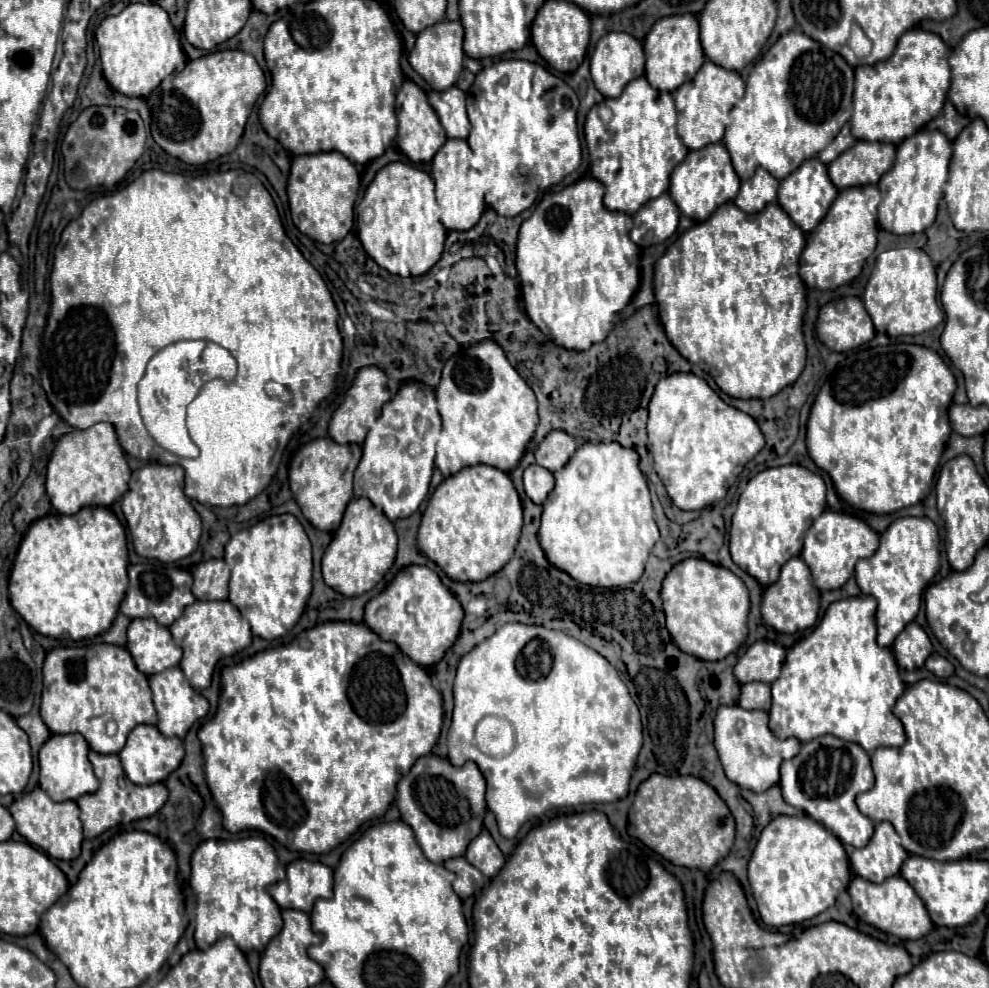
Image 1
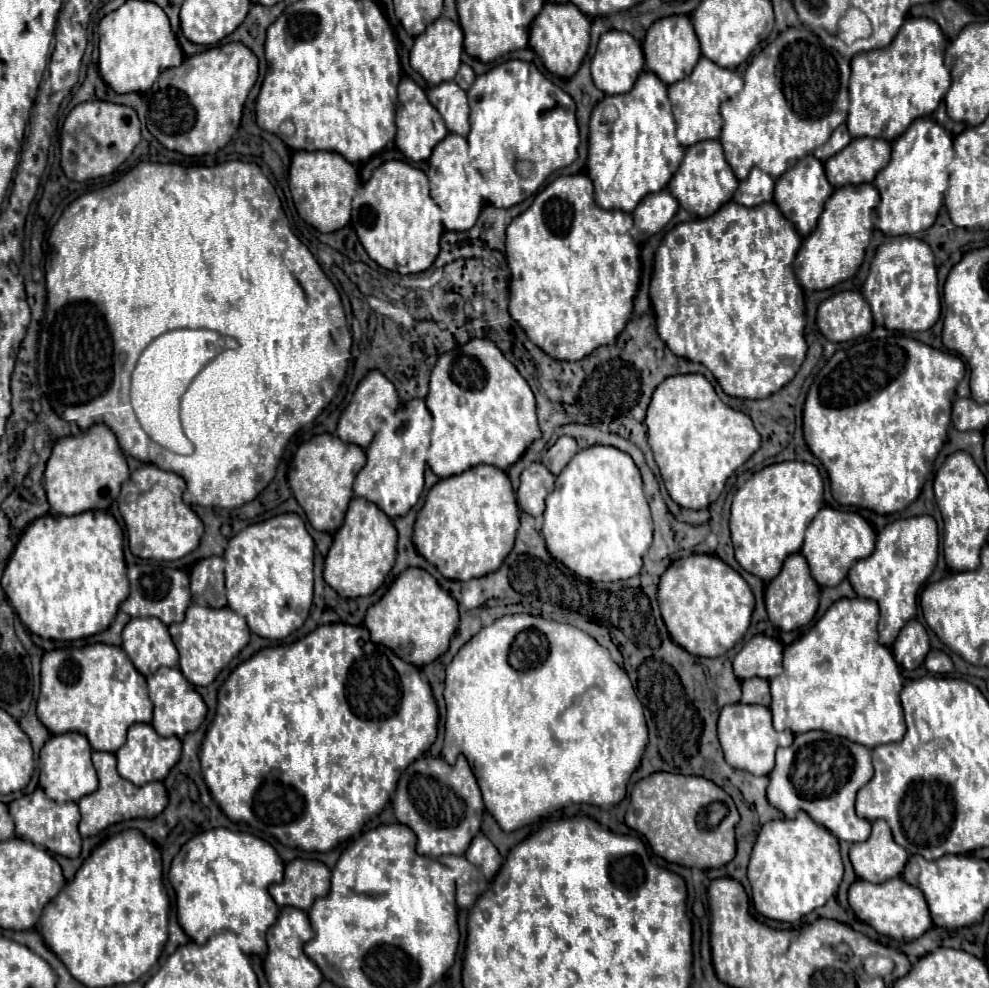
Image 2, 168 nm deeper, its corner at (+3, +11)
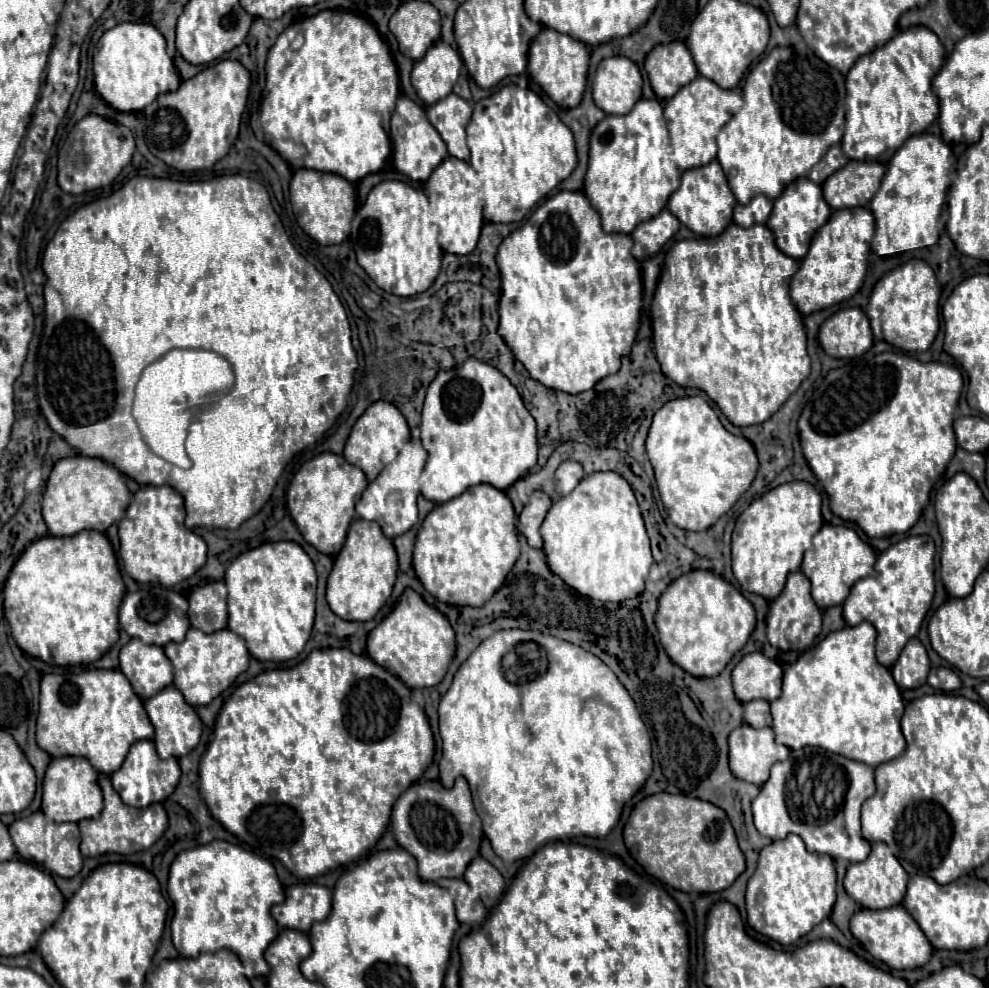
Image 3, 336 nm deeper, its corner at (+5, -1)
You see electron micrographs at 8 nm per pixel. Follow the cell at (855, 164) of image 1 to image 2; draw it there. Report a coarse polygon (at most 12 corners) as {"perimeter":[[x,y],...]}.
{"perimeter":[[856,137],[824,161],[834,187],[872,183],[888,165],[884,139]]}

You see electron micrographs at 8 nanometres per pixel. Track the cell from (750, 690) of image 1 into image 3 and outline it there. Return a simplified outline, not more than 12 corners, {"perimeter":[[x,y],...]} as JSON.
{"perimeter":[[744,703],[744,721],[752,727],[772,725],[770,703]]}

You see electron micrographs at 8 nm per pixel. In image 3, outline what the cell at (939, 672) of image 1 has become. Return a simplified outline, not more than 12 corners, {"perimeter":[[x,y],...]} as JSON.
{"perimeter":[[932,667],[928,685],[936,691],[956,691],[960,677],[948,667]]}

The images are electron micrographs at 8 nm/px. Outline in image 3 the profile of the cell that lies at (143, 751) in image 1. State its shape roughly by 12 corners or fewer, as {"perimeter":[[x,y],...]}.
{"perimeter":[[152,741],[130,747],[110,775],[126,805],[162,803],[180,777]]}

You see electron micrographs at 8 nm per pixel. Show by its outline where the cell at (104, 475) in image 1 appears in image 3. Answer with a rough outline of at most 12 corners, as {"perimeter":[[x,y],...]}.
{"perimeter":[[74,455],[42,499],[50,535],[106,533],[132,495],[118,469]]}

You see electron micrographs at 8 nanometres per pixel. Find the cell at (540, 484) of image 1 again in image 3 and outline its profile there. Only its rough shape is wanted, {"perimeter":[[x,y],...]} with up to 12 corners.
{"perimeter":[[534,491],[518,517],[530,547],[542,549],[540,525],[552,499]]}

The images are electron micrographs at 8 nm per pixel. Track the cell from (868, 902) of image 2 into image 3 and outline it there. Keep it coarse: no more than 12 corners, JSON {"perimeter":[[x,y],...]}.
{"perimeter":[[902,905],[860,909],[852,935],[892,969],[928,963],[934,947]]}

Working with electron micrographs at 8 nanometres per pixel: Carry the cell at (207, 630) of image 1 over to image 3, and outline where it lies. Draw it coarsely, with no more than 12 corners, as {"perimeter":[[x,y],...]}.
{"perimeter":[[190,629],[164,651],[174,687],[208,705],[248,669],[246,643],[228,629]]}

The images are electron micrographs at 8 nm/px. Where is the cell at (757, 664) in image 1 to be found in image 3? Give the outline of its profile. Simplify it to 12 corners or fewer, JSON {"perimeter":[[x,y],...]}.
{"perimeter":[[762,653],[732,671],[738,701],[774,701],[782,667]]}

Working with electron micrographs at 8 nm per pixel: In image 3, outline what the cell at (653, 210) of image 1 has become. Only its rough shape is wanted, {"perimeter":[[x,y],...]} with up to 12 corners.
{"perimeter":[[668,209],[632,233],[632,255],[654,257],[672,239],[680,221]]}

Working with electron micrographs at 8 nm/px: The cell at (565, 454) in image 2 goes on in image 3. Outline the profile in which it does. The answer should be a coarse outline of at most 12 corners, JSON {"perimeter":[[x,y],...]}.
{"perimeter":[[564,461],[554,483],[560,495],[568,495],[582,479],[578,461]]}

